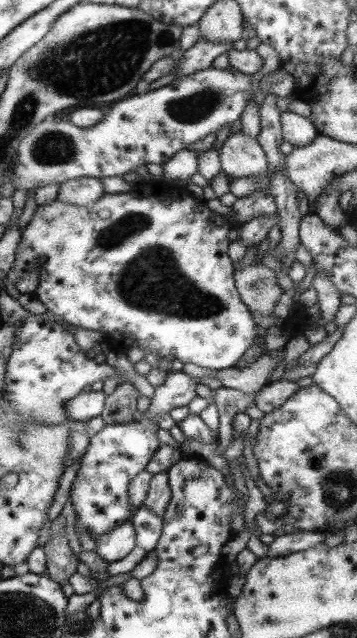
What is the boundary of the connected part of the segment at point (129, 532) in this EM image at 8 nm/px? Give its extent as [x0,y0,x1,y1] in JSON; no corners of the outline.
[95,522,135,562]

